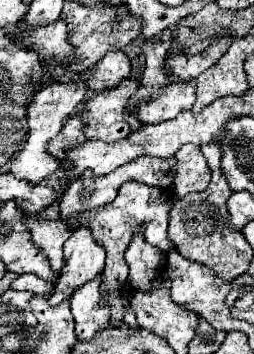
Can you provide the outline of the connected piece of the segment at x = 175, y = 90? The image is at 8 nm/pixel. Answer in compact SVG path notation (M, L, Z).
M171 82L165 86L161 96L151 102L141 102L131 114L141 124L161 124L165 120L175 118L183 110L191 110L195 102L195 90L189 82Z

